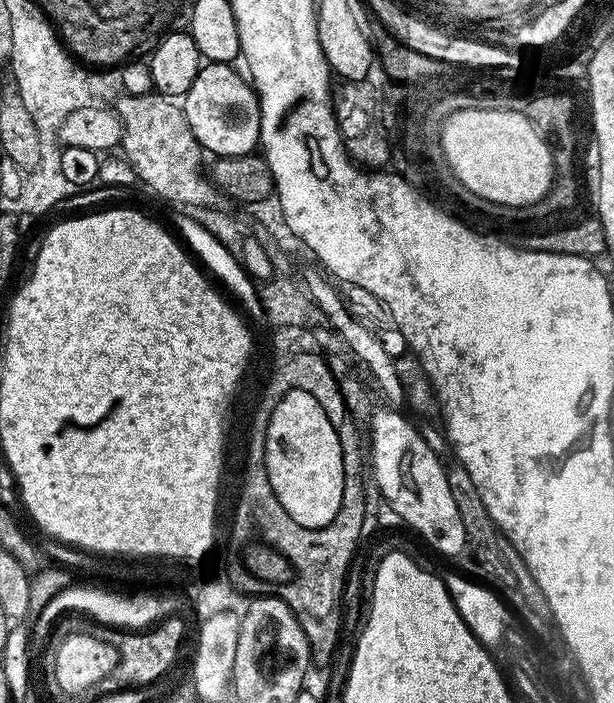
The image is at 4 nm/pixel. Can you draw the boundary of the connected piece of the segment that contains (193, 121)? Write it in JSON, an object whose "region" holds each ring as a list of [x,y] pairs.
{"region":[[[205,63],[200,68],[198,78],[187,85],[188,93],[182,96],[182,107],[190,122],[190,130],[196,135],[201,149],[205,153],[212,152],[213,157],[246,156],[255,153],[260,143],[260,97],[257,96],[255,87],[234,69],[232,64]]]}

